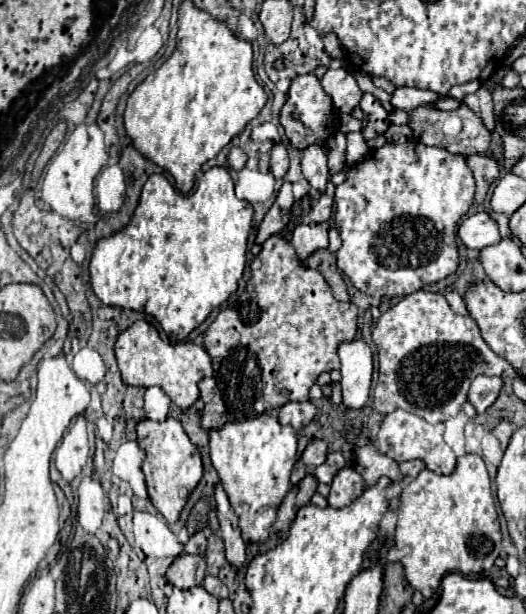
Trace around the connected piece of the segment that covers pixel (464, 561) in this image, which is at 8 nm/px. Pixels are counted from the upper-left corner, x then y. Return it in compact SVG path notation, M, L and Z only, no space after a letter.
M466 453L458 457L456 469L450 475L436 475L430 469L422 469L416 479L412 479L400 495L400 503L396 509L396 533L394 533L394 545L402 553L400 563L404 565L406 579L410 585L420 591L424 597L432 597L440 581L448 573L460 573L466 577L472 575L482 575L484 571L492 569L494 561L500 555L500 543L502 543L502 533L500 533L500 521L490 489L490 477L484 465L484 459L476 453Z

